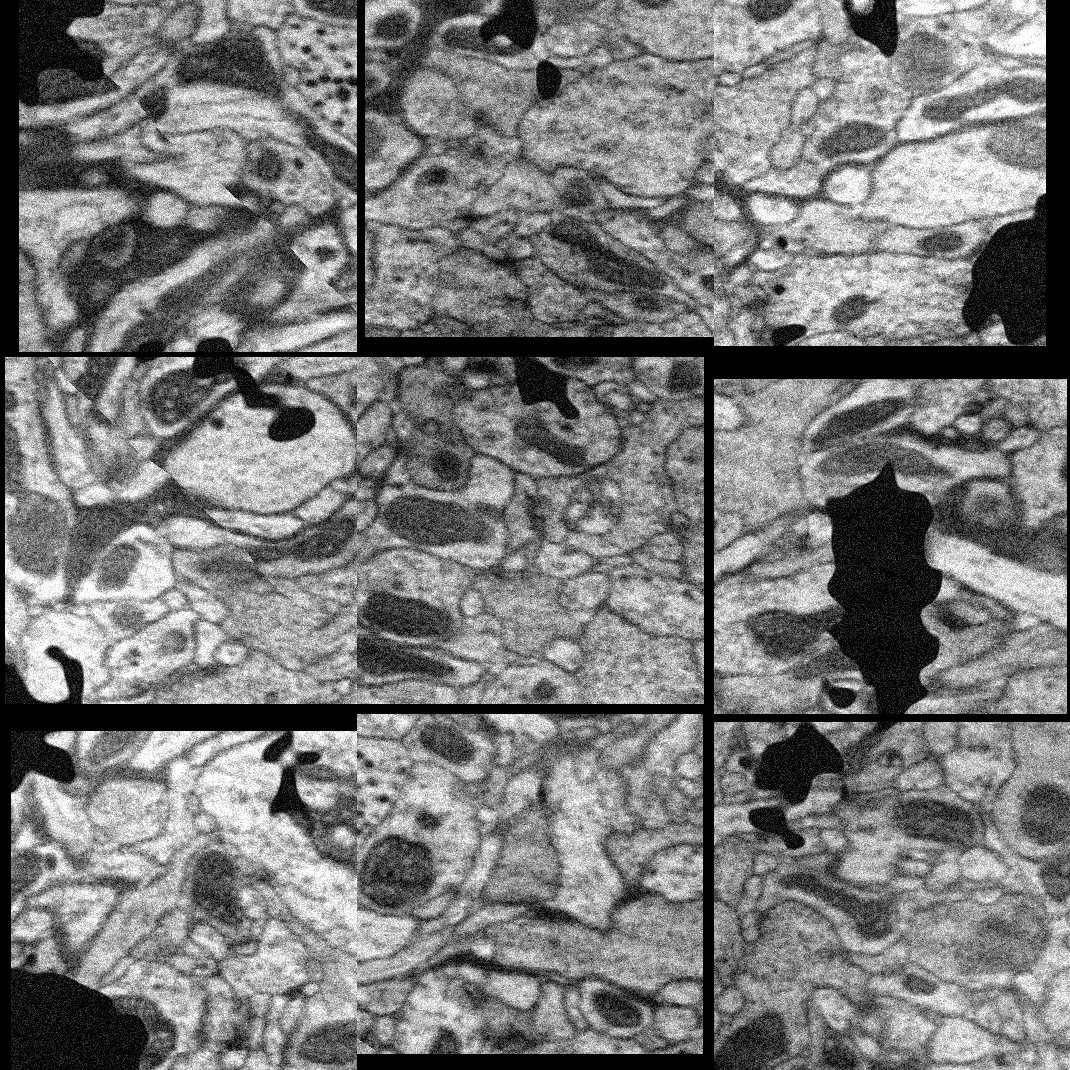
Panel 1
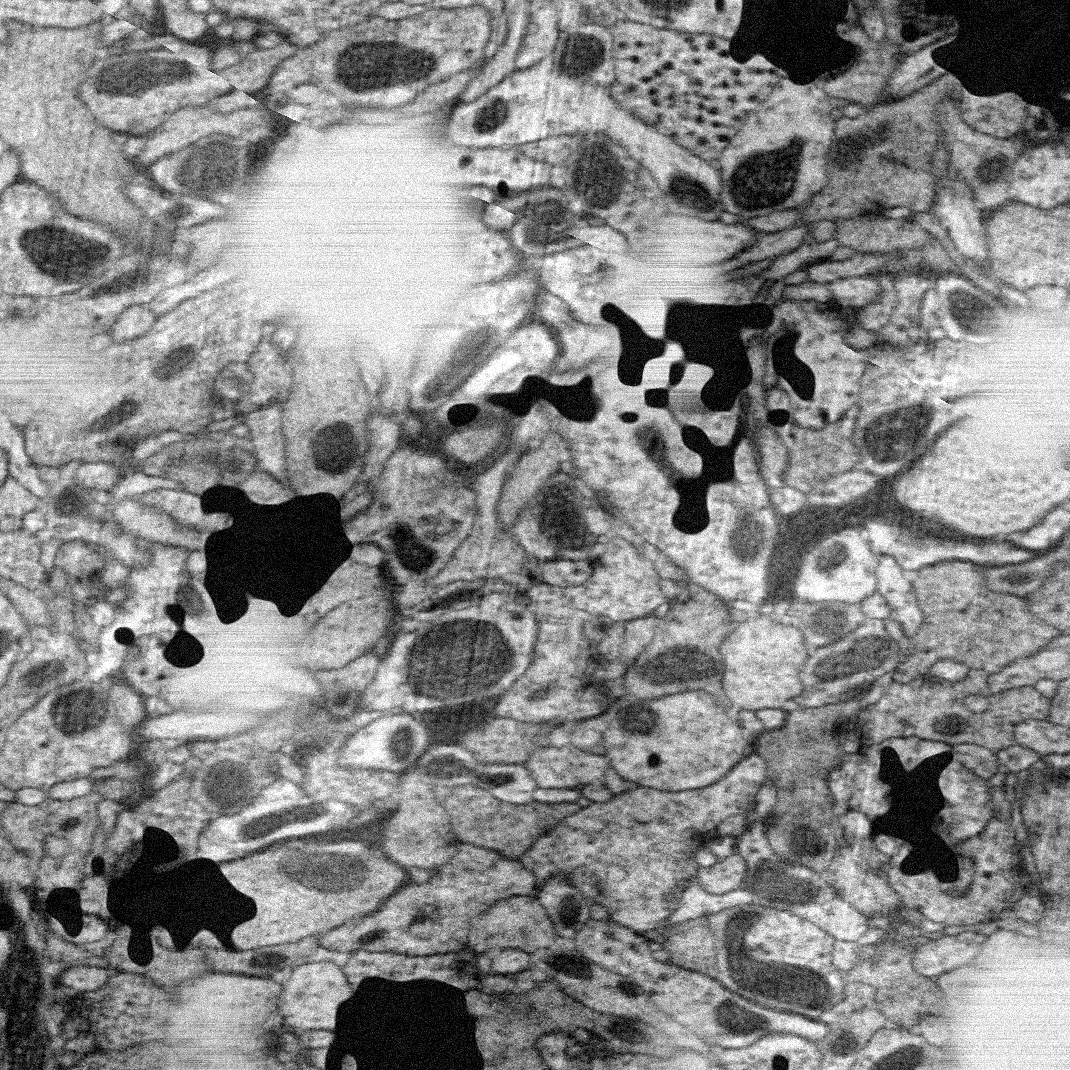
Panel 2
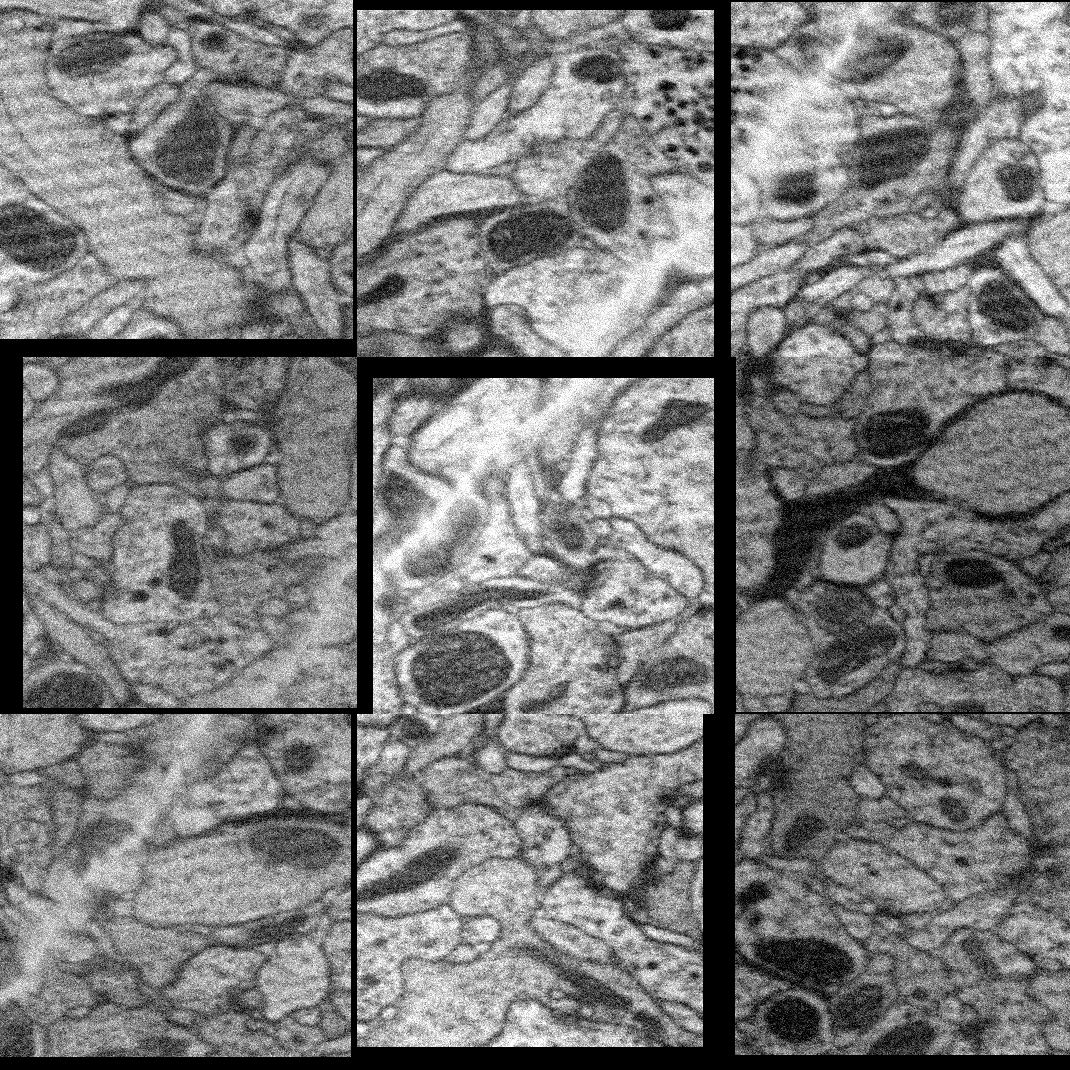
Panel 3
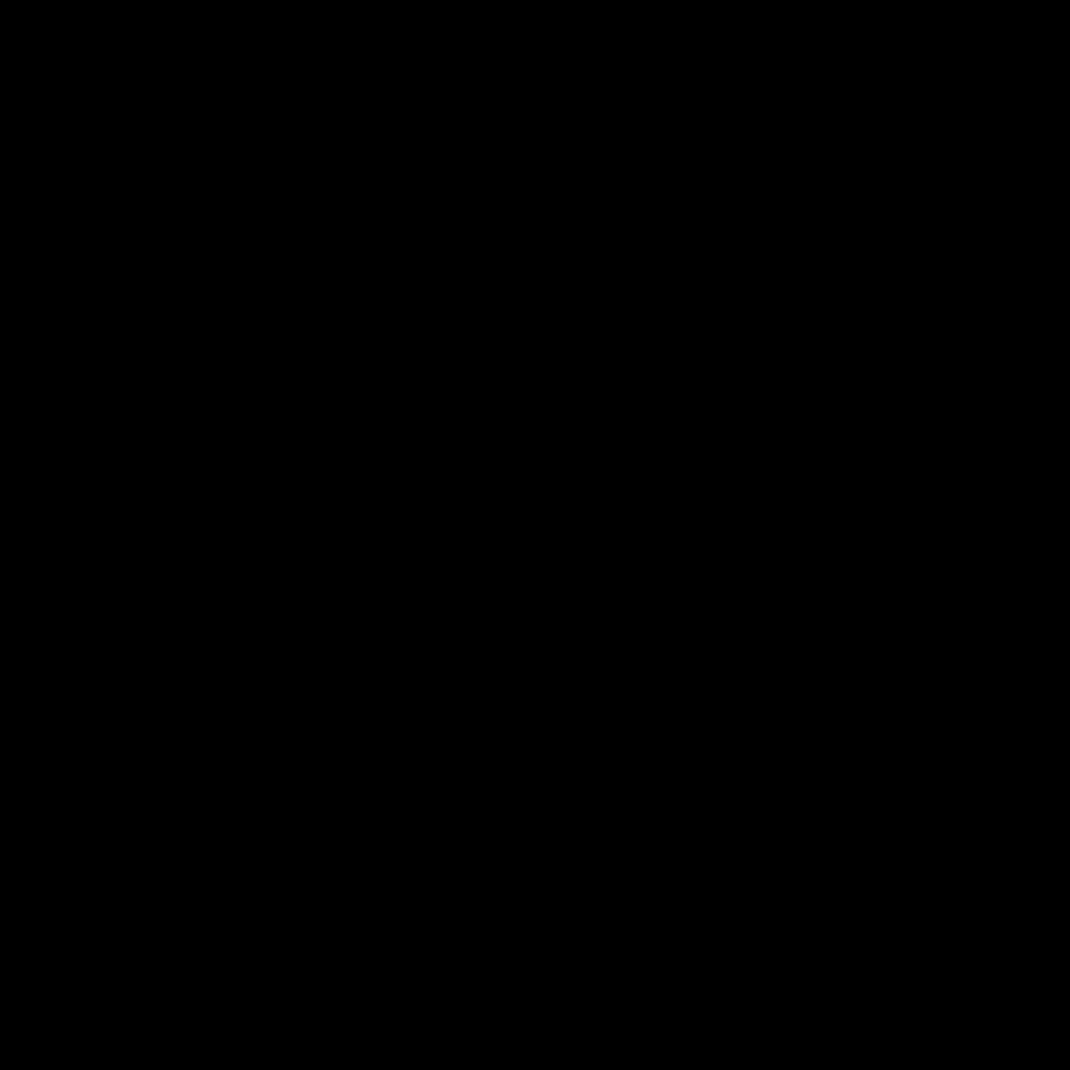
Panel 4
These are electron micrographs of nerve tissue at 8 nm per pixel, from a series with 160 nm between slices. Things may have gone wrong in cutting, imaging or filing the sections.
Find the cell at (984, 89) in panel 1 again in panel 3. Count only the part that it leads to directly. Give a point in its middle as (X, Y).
(245, 787)

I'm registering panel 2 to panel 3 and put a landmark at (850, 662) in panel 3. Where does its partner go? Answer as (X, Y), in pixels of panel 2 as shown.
(834, 676)

